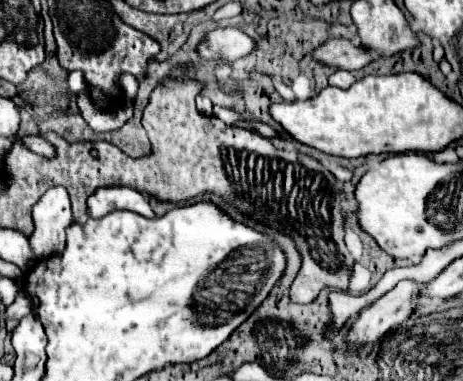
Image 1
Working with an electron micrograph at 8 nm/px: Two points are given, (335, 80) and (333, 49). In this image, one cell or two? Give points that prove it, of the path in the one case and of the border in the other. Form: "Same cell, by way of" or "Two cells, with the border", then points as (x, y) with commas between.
Two cells, with the border (335, 69), (354, 72)

